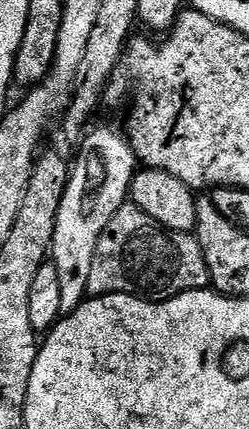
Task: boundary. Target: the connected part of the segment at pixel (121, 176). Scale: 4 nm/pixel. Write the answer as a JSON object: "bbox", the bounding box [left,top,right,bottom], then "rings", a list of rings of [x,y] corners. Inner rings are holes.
{"bbox":[51,128,139,314],"rings":[[[95,128],[80,141],[81,153],[77,164],[75,160],[72,165],[55,222],[51,262],[59,270],[59,302],[65,314],[75,311],[86,299],[99,238],[107,230],[107,222],[129,200],[129,187],[139,168],[133,148],[122,133],[120,136],[113,128]]]}

